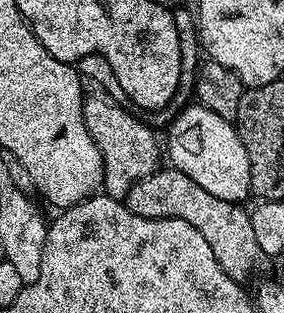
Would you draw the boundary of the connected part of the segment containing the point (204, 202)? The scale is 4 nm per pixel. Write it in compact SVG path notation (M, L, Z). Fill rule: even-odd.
M173 167L159 168L157 173L148 175L140 183L136 183L127 191L124 204L128 211L141 217L171 217L184 219L184 223L192 223L204 239L208 239L208 247L212 247L212 255L224 267L226 274L235 279L243 279L250 273L250 253L258 253L258 244L252 235L250 213L242 210L241 204L224 199L216 199L216 195L208 195L200 183L192 183L188 175Z

